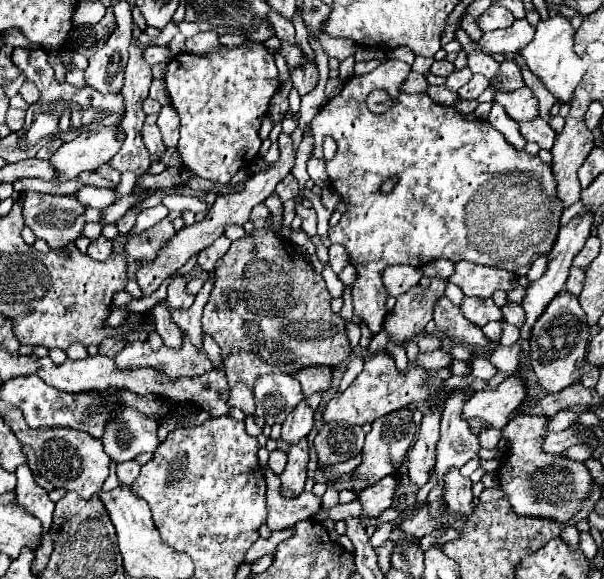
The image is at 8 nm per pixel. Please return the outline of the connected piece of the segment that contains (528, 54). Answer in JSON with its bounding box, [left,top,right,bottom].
[520,16,586,104]

